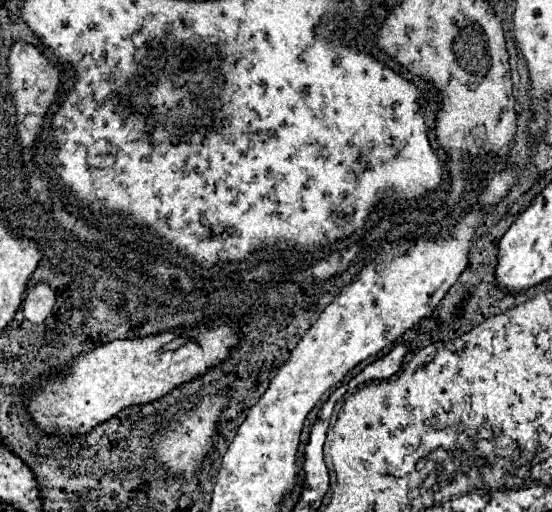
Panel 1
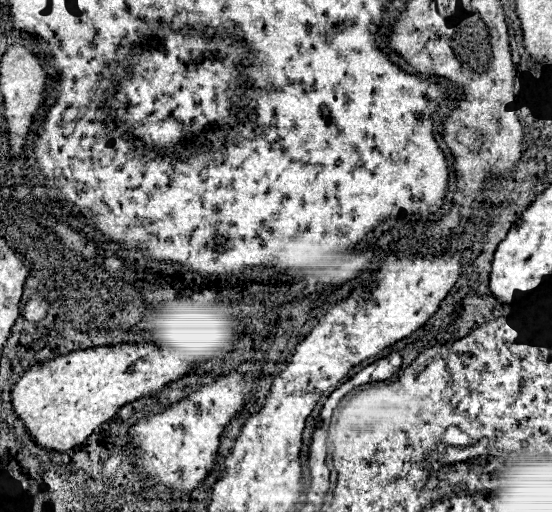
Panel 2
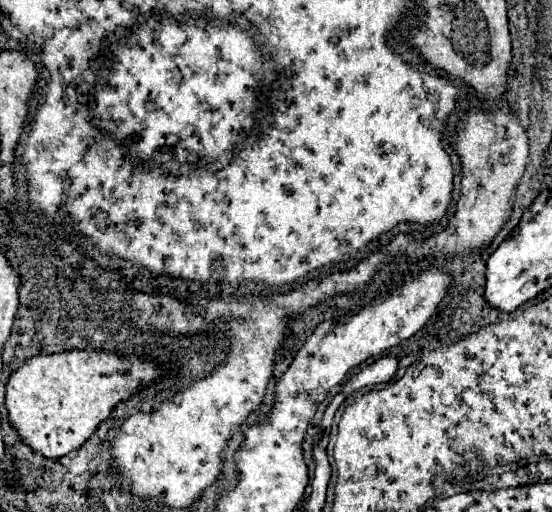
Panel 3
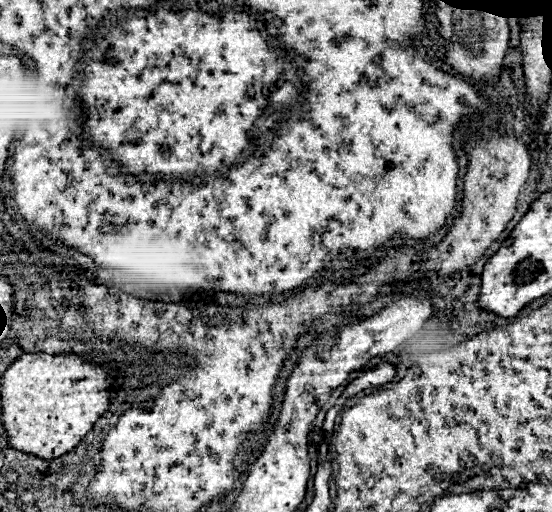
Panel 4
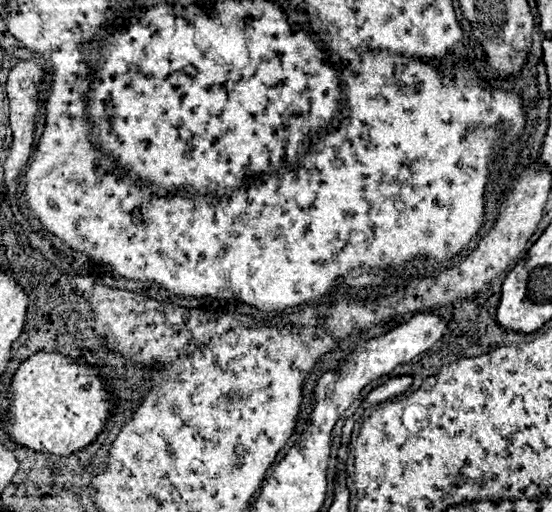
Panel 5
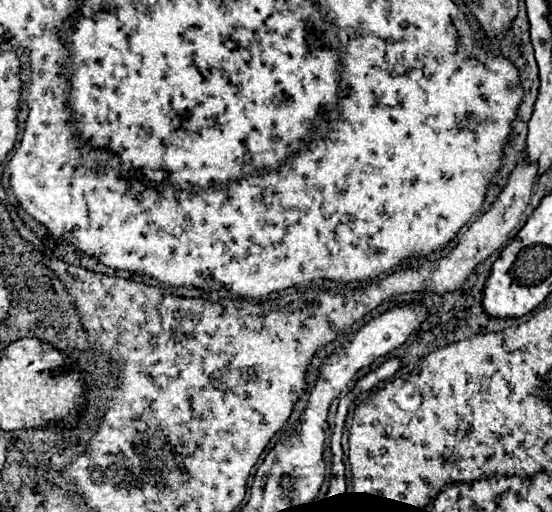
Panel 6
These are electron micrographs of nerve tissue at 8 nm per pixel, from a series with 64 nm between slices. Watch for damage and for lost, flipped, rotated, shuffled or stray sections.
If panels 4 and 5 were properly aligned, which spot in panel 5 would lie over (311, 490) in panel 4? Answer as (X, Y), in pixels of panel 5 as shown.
(328, 495)

